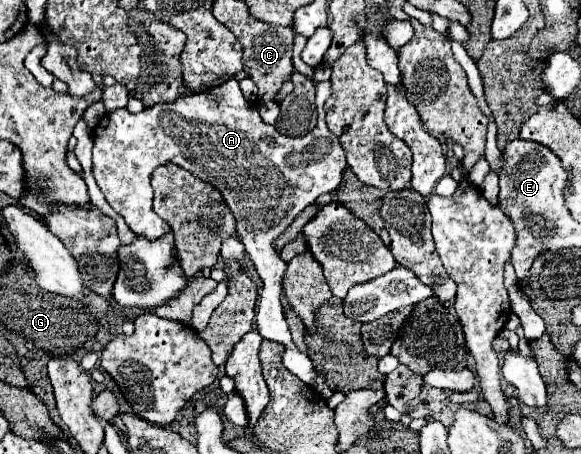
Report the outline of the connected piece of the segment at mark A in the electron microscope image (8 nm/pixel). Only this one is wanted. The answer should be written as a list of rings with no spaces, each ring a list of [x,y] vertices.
[[[227,78],[221,86],[179,96],[175,102],[155,104],[139,114],[131,114],[127,108],[105,114],[93,131],[92,149],[92,173],[105,200],[125,218],[135,234],[157,238],[171,230],[152,208],[151,174],[159,164],[175,162],[221,190],[227,206],[231,206],[231,212],[237,218],[239,240],[245,244],[245,250],[263,280],[255,316],[257,330],[265,340],[285,342],[287,350],[283,354],[283,364],[287,370],[315,388],[323,398],[333,396],[333,390],[327,388],[327,376],[317,372],[315,364],[295,348],[283,314],[281,292],[287,262],[281,258],[281,250],[275,248],[275,240],[299,212],[319,196],[337,190],[341,182],[345,152],[339,138],[327,128],[323,110],[323,104],[331,94],[330,81],[316,82],[317,126],[303,138],[291,138],[279,132],[277,126],[263,122],[257,110],[259,104],[243,96],[237,78]]]

